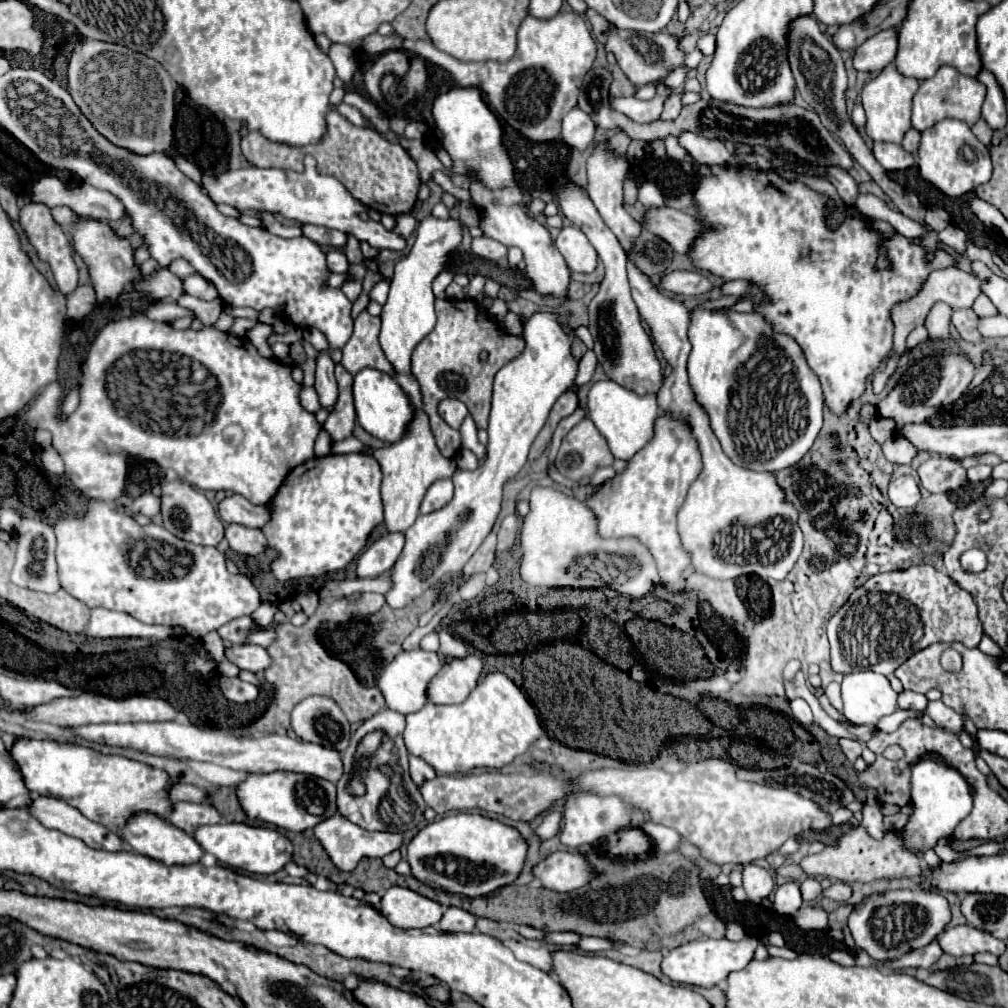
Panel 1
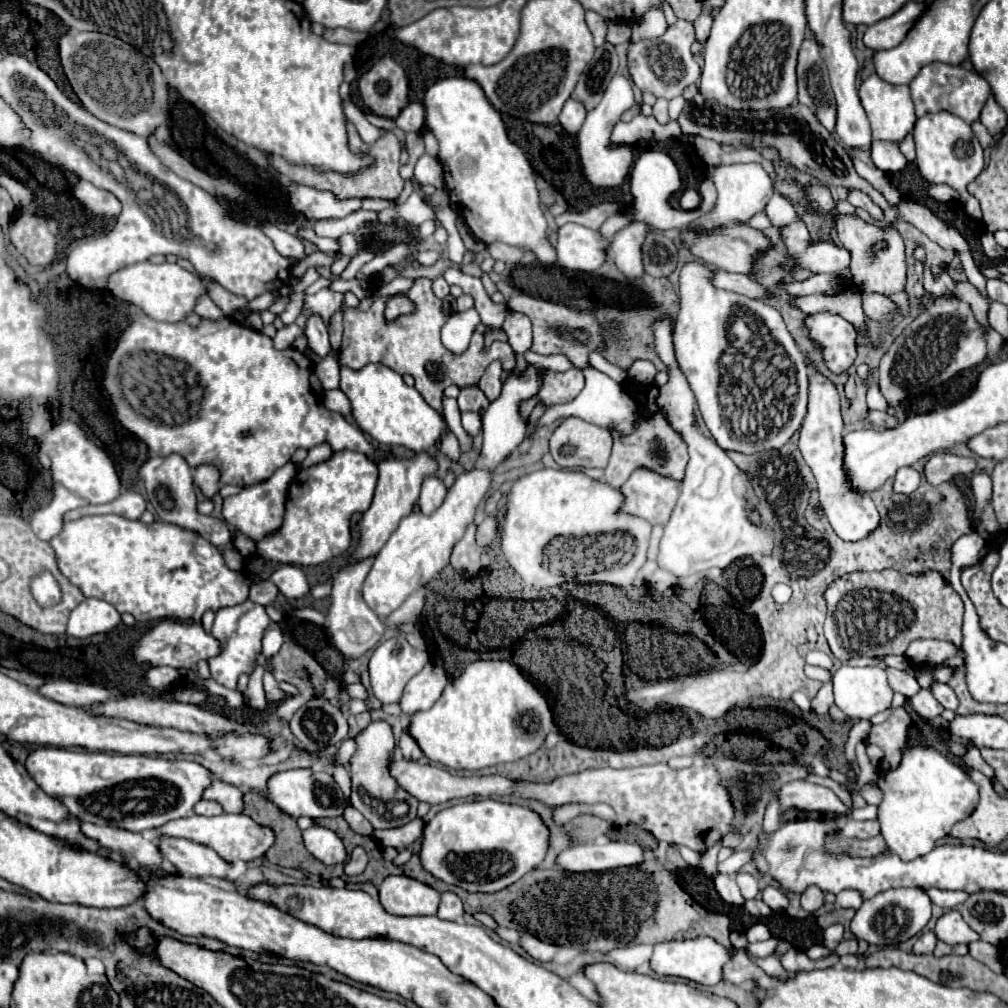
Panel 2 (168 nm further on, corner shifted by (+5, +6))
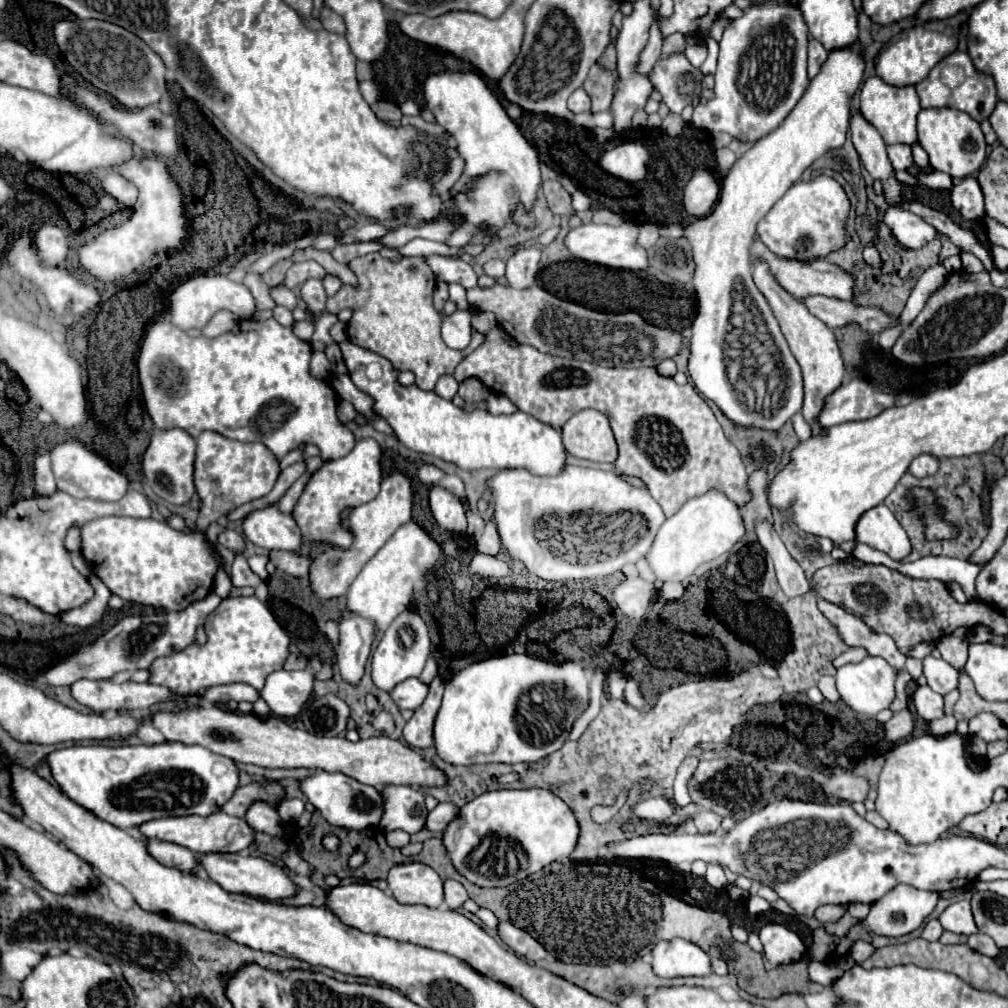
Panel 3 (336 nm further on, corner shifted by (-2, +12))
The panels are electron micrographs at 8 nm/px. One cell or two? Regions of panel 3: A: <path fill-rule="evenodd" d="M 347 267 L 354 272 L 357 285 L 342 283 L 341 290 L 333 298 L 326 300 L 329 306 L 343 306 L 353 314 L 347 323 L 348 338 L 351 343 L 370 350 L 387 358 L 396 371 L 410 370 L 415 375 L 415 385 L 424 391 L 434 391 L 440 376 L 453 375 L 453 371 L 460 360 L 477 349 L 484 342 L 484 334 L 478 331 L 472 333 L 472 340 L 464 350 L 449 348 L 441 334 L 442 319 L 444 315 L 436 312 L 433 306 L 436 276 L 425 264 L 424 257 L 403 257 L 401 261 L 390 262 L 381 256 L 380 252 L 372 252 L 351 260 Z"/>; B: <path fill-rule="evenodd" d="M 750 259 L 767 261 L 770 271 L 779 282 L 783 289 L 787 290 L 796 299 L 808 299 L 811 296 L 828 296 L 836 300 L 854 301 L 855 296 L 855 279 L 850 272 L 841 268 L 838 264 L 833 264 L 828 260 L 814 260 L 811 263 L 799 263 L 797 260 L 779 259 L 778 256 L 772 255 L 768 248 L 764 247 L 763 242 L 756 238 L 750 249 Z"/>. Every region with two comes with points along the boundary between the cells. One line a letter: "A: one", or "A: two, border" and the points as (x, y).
A: one
B: one

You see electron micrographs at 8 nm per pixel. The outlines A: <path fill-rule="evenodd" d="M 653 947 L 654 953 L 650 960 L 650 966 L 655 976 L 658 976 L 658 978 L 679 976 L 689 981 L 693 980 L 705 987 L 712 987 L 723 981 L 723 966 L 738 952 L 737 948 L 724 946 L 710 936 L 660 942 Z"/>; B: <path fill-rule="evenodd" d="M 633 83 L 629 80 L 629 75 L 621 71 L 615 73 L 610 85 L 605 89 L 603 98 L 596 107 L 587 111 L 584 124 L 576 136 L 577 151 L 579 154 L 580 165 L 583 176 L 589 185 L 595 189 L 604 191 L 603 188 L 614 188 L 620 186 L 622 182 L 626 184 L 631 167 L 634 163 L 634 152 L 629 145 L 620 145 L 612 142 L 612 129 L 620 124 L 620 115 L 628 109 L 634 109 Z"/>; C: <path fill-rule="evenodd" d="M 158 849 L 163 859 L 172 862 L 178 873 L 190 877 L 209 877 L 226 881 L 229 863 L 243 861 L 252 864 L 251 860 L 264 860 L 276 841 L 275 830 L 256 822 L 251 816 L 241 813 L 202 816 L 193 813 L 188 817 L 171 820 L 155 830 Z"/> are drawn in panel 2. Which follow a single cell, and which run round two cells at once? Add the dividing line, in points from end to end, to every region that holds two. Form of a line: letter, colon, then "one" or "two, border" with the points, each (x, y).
A: one
B: one
C: two, border (156, 834), (185, 837), (197, 841), (211, 847), (225, 861), (229, 862)

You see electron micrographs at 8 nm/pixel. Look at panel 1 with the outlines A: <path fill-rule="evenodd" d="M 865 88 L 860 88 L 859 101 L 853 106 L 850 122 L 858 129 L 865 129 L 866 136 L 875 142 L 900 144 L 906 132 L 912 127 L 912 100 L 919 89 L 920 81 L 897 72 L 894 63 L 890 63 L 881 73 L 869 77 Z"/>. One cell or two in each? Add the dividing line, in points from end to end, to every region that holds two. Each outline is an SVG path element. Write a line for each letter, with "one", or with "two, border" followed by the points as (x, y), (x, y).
A: two, border (859, 101), (865, 112), (864, 128)

